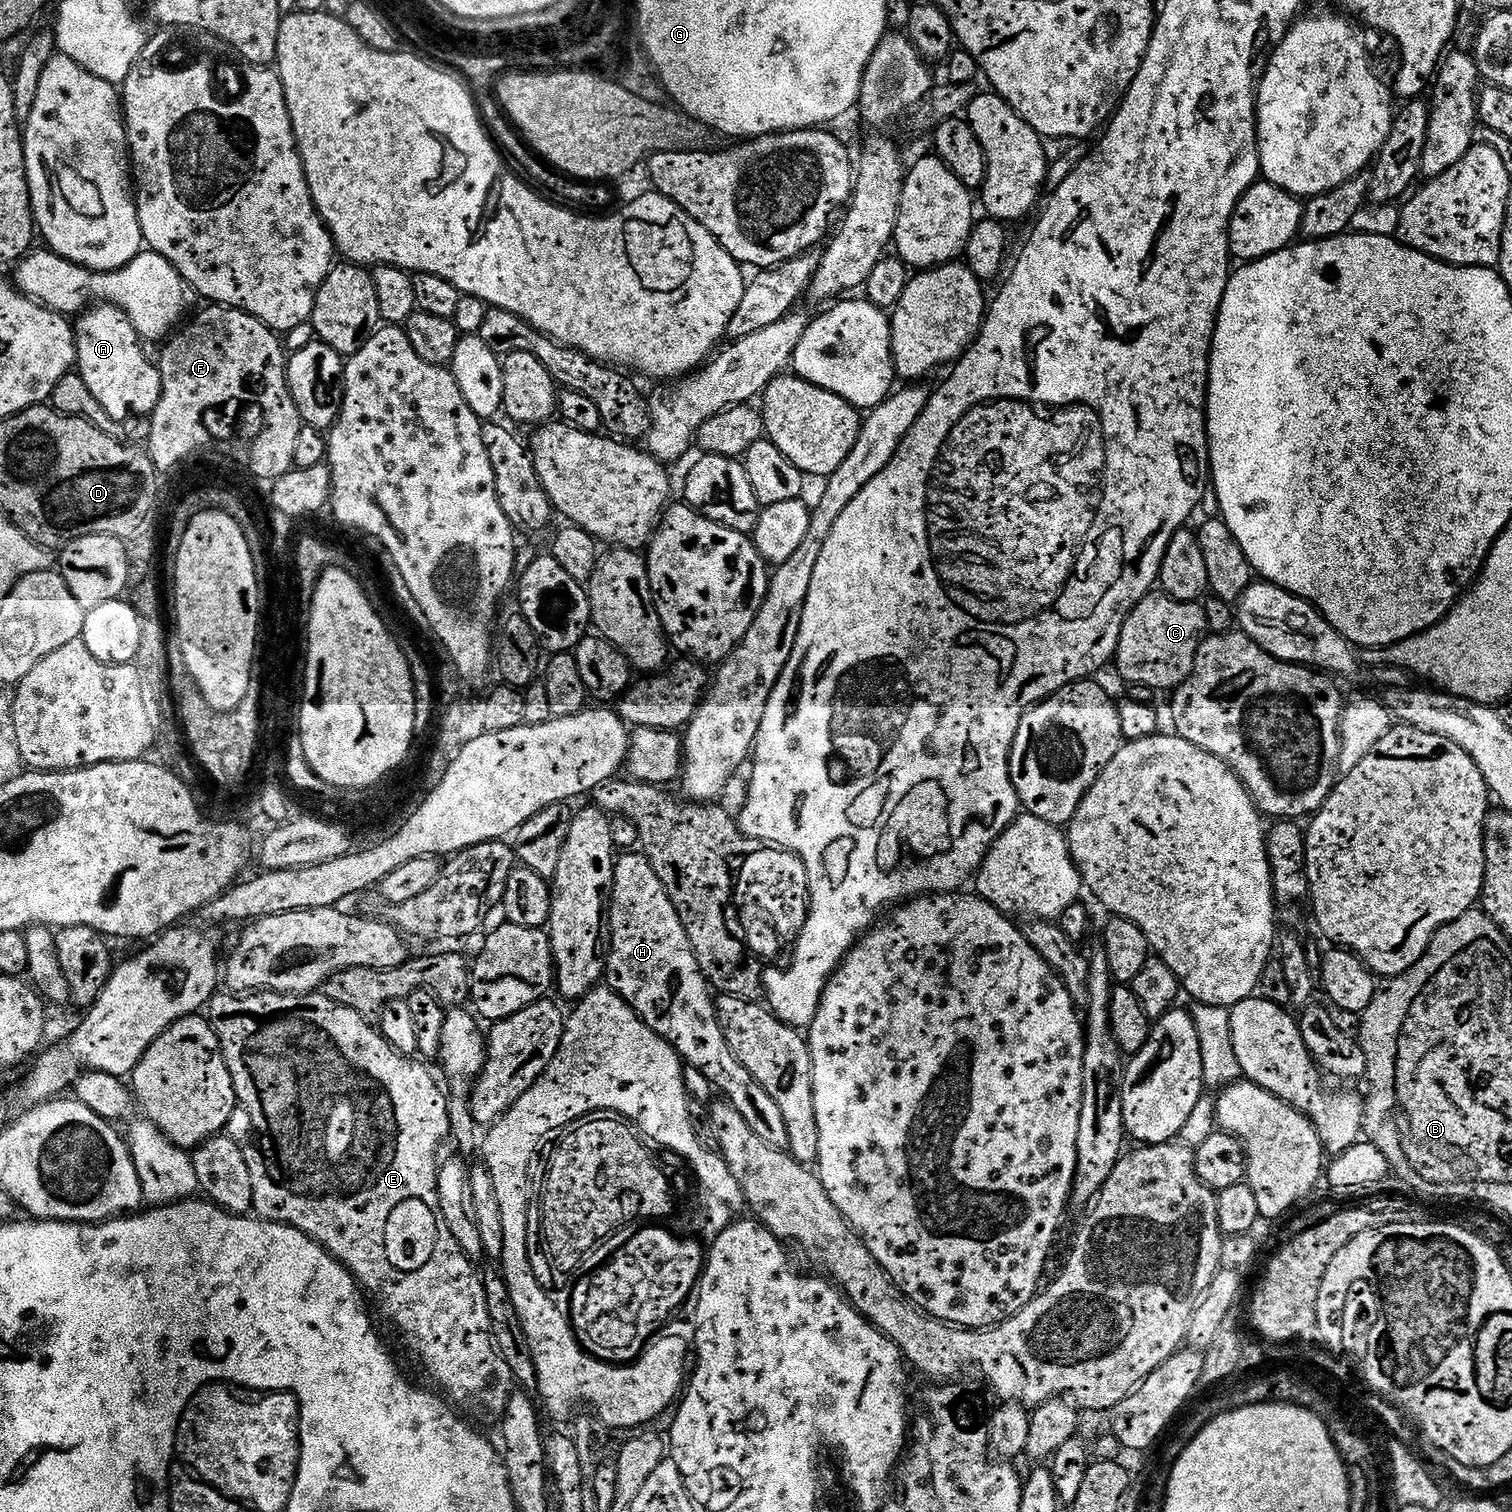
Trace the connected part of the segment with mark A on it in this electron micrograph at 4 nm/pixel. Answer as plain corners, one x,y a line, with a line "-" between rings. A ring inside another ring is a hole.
97,303
89,307
87,311
79,317
80,321
75,321
74,331
76,333
76,362
75,367
86,382
90,394
98,398
98,406
110,414
110,418
121,422
127,422
131,416
151,417
160,401
160,370
155,363
148,361
148,356
144,353
145,345
139,333
136,332
128,319
126,312
116,308
112,304

